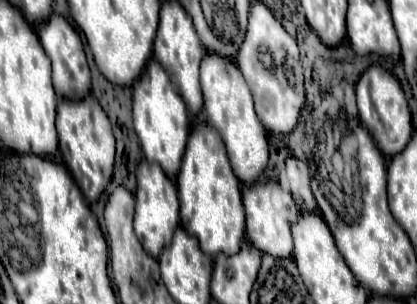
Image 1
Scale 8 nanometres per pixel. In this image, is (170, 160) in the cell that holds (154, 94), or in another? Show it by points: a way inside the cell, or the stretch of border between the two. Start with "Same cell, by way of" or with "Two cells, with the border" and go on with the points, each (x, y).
Same cell, by way of (168, 127)

